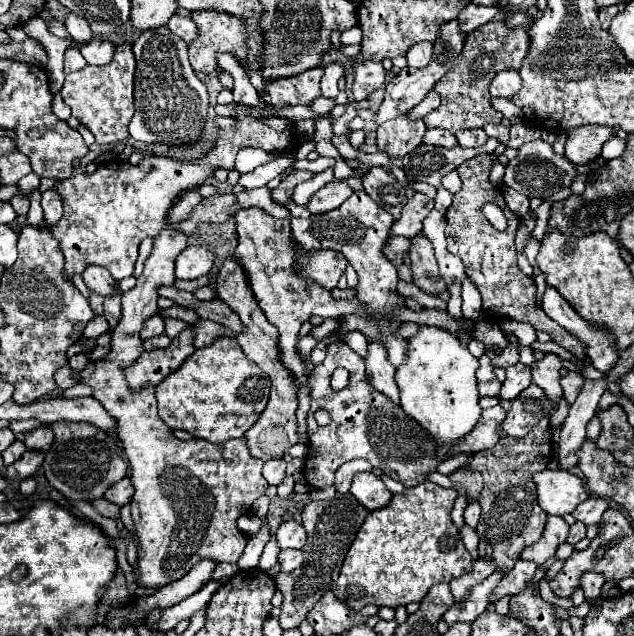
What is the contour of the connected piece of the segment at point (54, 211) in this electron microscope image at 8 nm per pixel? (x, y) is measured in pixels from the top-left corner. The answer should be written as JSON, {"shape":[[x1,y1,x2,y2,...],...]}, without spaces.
{"shape":[[53,188,43,192,41,206,43,206,43,214,45,214,45,220,49,222,49,226,53,226,53,222,57,222,61,218,61,214,63,214,63,198]]}

